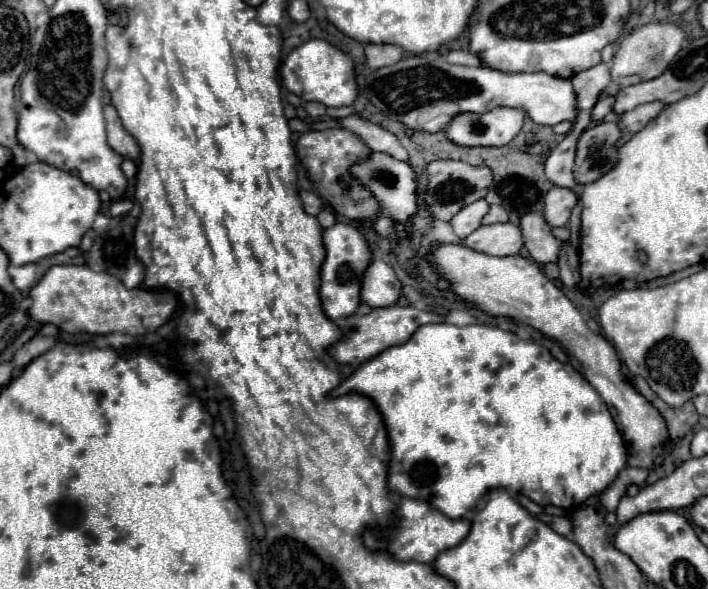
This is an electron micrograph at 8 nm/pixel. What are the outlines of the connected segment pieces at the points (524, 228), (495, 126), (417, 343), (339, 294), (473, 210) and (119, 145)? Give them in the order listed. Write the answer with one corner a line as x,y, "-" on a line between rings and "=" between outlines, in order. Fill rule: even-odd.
523,213
523,217
519,217
519,229
523,233
525,249
537,263
557,261
561,241
551,235
551,227
539,213
=
505,107
503,113
461,113
445,129
447,137
463,147
503,147
523,127
523,109
=
449,323
423,325
411,335
411,339
407,343
393,345
391,349
385,349
377,357
363,363
351,377
347,377
337,389
333,389
329,393
329,397
341,397
347,393
361,393
361,395
369,397
385,421
385,429
389,435
389,447
391,447
391,469
387,475
389,491
393,491
401,497
419,497
419,501
427,501
429,505
435,505
437,509
441,509
443,515
447,515
451,519
459,519
469,509
473,509
473,505
477,503
477,499
485,491
499,489
499,487
501,489
511,487
513,491
521,491
531,501
539,503
541,507
555,505
555,507
563,507
563,509
575,509
591,495
603,493
615,481
615,477
619,475
619,471
627,463
623,439
617,431
617,425
615,425
607,405
603,403
603,407
601,407
599,393
569,363
559,363
545,347
541,347
537,343
521,341
515,333
501,331
497,327
489,327
489,325
457,327
457,325
449,325
=
335,223
333,227
325,229
323,233
323,247
325,247
325,261
321,265
321,307
329,319
339,319
339,317
349,317
357,311
359,305
359,289
361,289
361,275
365,267
371,261
371,251
361,235
361,231
349,223
=
479,199
467,207
463,207
449,223
453,227
453,233
463,239
467,237
469,233
473,233
479,225
481,225
481,219
483,215
489,211
489,203
485,199
=
113,105
105,107
105,121
107,121
107,141
115,153
119,153
125,159
137,159
139,157
139,145
135,139
123,129
121,119

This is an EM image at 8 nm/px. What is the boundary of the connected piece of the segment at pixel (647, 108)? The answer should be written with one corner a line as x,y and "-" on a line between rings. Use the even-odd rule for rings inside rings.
653,101
653,103
645,103
645,105
637,105
635,109
627,111
621,115
621,131
623,133
637,133
641,131
659,111
663,109
663,103
661,101

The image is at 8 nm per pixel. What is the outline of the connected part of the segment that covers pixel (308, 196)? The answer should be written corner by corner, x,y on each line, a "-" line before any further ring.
299,191
299,197
303,201
303,209
309,215
319,215
319,211
323,209
323,201
313,193
313,191

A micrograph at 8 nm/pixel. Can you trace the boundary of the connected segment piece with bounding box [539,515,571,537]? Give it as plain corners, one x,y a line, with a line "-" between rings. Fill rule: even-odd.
541,515
539,519
543,519
551,529
555,529
559,535
567,537
571,533
571,521
567,517
549,517
549,515

